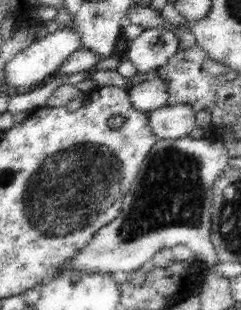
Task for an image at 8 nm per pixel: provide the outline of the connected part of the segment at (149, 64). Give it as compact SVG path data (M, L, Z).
M149 28L144 30L142 34L136 39L128 44L127 58L133 63L135 68L139 73L149 73L153 70L158 70L159 67L167 64L169 58L174 56L179 51L180 40L177 39L177 36L173 34L173 31L170 31L166 28Z

